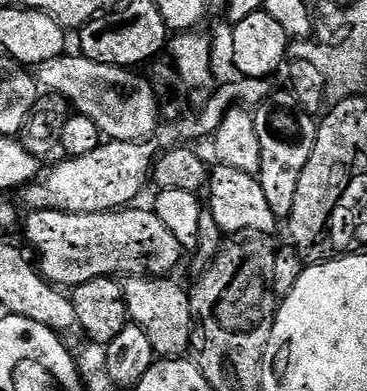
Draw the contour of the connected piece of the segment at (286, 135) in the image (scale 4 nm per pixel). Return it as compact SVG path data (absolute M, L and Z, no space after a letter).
M275 91L269 100L257 105L254 112L256 138L260 138L260 170L257 177L272 214L279 218L288 218L292 214L296 186L300 186L300 174L304 174L304 166L308 166L308 158L312 158L314 153L319 126L319 121L299 106L293 91L285 91Z

